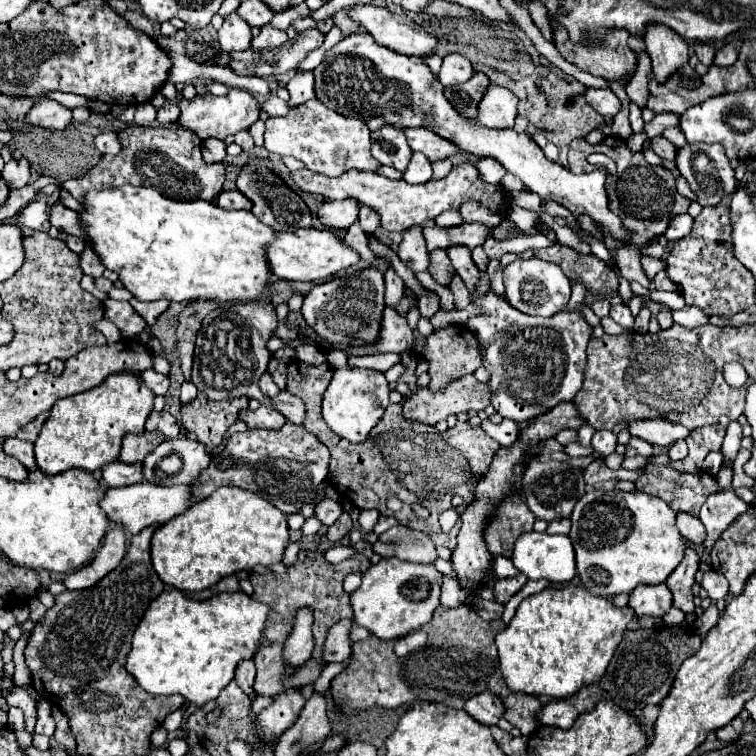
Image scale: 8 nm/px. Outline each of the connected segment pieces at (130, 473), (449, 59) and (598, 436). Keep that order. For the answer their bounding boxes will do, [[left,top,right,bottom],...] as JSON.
[[102,460,142,486],[438,54,474,86],[592,430,616,456]]

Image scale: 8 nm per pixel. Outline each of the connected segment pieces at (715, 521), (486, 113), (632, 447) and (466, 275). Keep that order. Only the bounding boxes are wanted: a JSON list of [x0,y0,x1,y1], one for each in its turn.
[[700,464,748,572],[478,84,518,128],[624,438,654,456],[448,246,480,292]]

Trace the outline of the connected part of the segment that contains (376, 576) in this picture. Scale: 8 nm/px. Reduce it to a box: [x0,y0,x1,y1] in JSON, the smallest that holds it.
[350,558,442,640]

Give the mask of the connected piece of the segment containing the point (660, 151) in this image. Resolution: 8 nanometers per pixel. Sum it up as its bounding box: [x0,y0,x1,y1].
[650,136,676,160]

